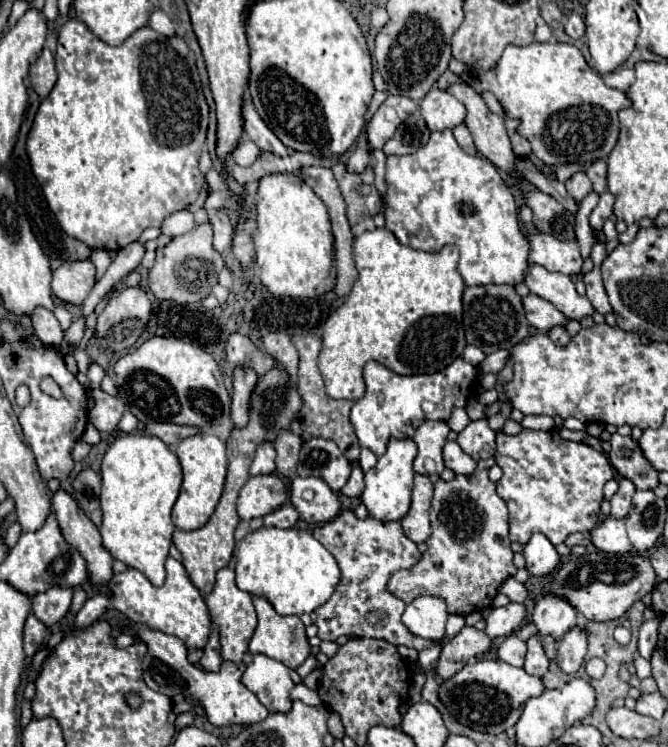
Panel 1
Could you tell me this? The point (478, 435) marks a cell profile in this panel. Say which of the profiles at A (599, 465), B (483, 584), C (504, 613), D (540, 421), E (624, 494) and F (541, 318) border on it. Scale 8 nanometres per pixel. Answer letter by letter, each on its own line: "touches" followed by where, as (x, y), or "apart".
A: touches (495, 444)
B: touches (485, 458)
C: apart
D: apart
E: apart
F: apart

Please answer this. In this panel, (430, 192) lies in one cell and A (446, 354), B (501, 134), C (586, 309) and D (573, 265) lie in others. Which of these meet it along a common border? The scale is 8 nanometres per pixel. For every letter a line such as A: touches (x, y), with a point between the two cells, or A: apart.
A: touches (431, 252)
B: touches (487, 159)
C: touches (524, 272)
D: touches (529, 247)

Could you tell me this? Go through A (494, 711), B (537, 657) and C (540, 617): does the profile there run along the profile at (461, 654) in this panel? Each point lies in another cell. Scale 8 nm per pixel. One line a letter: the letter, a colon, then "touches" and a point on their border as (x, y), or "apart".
A: touches (459, 669)
B: apart
C: apart

